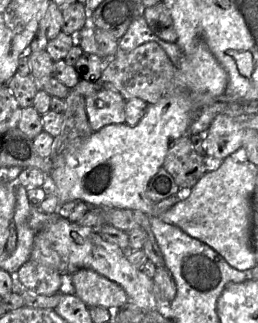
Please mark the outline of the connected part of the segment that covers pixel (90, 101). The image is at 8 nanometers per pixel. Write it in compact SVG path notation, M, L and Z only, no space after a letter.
M101 88L85 97L86 112L93 131L109 124L125 123L124 97L115 90Z

